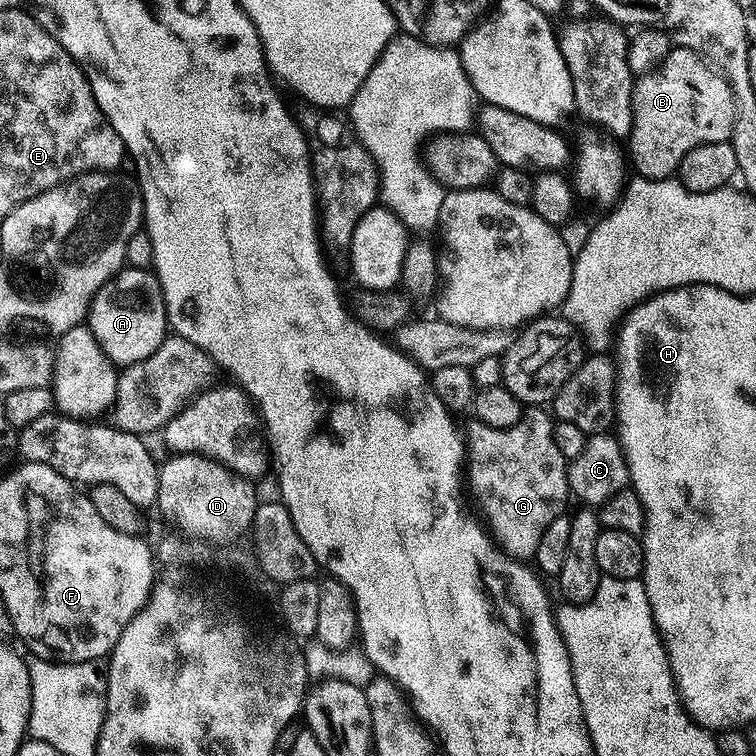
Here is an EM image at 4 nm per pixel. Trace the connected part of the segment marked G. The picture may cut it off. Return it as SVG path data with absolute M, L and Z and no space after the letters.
M525 407L523 414L514 426L495 428L486 426L481 420L469 419L466 428L466 492L476 499L476 508L484 515L483 523L488 523L487 531L491 539L500 543L499 551L514 561L528 562L535 557L538 542L546 534L546 526L554 518L565 515L570 493L568 490L568 465L558 442L552 437L553 417L543 407Z

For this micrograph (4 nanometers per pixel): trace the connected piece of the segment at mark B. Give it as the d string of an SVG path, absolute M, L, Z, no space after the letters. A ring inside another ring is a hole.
M673 47L662 63L649 72L639 73L632 85L632 129L626 137L626 156L631 167L632 164L636 167L635 175L644 176L648 180L675 177L679 173L682 158L686 158L694 146L731 141L735 113L732 91L723 76L697 52Z

